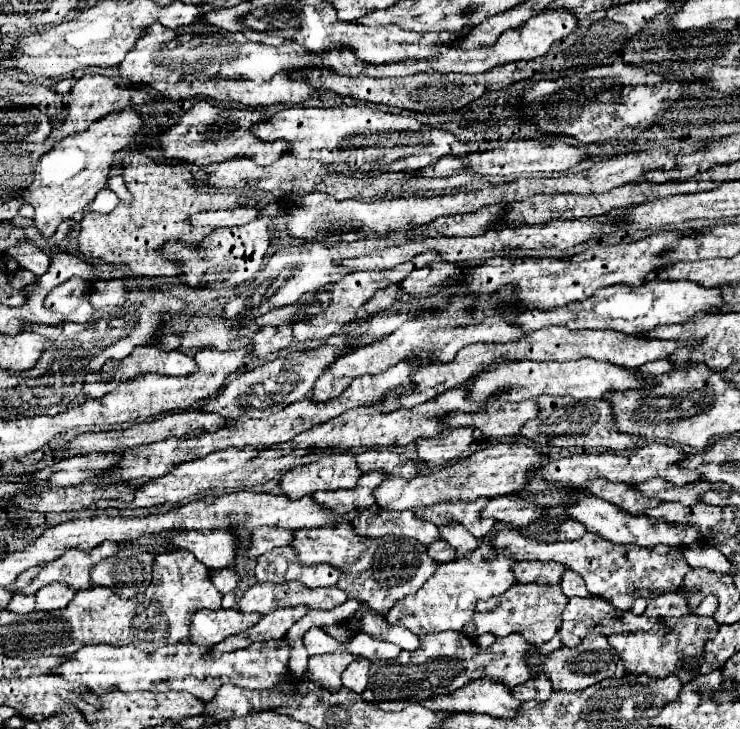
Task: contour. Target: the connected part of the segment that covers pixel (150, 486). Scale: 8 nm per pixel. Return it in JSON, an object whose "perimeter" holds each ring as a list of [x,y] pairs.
{"perimeter":[[[245,446],[245,448],[227,448],[227,450],[219,450],[219,452],[211,452],[205,458],[199,460],[189,460],[187,464],[177,464],[171,474],[165,474],[161,478],[155,478],[151,482],[145,482],[141,488],[135,490],[135,498],[131,504],[127,504],[127,508],[139,508],[139,506],[159,506],[165,502],[181,502],[189,496],[199,496],[199,494],[207,494],[207,492],[219,492],[219,490],[247,490],[251,486],[255,486],[257,482],[251,480],[255,468],[251,466],[251,462],[259,456],[261,450],[253,448],[253,446]]]}

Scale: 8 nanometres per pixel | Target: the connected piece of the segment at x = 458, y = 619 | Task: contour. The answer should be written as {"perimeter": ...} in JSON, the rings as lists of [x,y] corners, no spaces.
{"perimeter":[[[545,514],[523,528],[511,528],[509,524],[495,524],[483,538],[479,538],[479,546],[473,552],[469,552],[465,558],[439,564],[437,572],[415,594],[407,596],[405,604],[403,600],[399,600],[399,604],[395,604],[391,612],[387,612],[385,620],[389,624],[405,626],[419,636],[447,632],[447,630],[463,630],[463,626],[471,622],[477,600],[501,596],[507,588],[515,584],[515,572],[511,572],[511,564],[515,564],[513,556],[507,556],[507,552],[499,552],[499,548],[491,548],[491,544],[483,544],[483,540],[487,540],[487,536],[499,534],[501,530],[517,530],[527,538],[535,538],[535,534],[539,534],[539,530],[543,530],[551,520],[553,516]]]}

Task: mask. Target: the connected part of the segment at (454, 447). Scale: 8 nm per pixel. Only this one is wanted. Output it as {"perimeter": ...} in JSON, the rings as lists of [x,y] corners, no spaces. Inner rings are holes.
{"perimeter":[[[445,428],[435,438],[419,438],[419,458],[431,466],[441,466],[449,460],[459,458],[475,440],[475,428]]]}

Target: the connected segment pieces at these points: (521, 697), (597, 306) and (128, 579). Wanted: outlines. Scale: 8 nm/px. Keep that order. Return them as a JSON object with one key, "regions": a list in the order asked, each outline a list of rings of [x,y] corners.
{"regions":[[[[523,684],[519,688],[513,688],[513,694],[519,702],[527,702],[527,700],[533,700],[535,698],[535,688],[531,684]]],[[[651,280],[641,286],[617,284],[617,286],[599,288],[585,302],[565,304],[551,310],[527,310],[521,316],[517,316],[515,324],[519,324],[527,332],[561,324],[571,330],[595,328],[595,330],[615,330],[623,334],[639,334],[639,332],[651,332],[651,328],[657,328],[661,324],[683,324],[695,320],[699,314],[719,314],[723,306],[721,292],[723,286],[703,288],[687,280],[679,280],[679,282]]],[[[123,546],[115,556],[99,562],[91,570],[93,586],[107,586],[121,598],[133,598],[151,584],[151,552]]]]}

